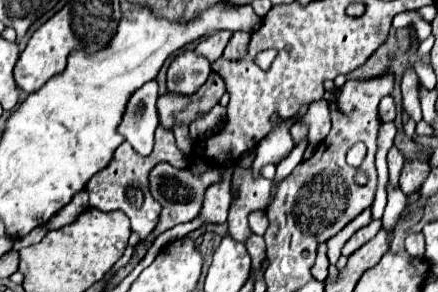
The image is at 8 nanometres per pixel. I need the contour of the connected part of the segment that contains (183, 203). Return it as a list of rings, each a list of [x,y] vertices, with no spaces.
[[[167,163],[155,165],[155,169],[151,169],[151,173],[149,173],[149,189],[151,189],[151,195],[161,203],[163,209],[161,209],[155,233],[151,233],[151,237],[147,237],[147,241],[143,241],[143,245],[135,245],[139,249],[139,257],[145,255],[145,245],[151,245],[163,231],[175,227],[177,223],[185,223],[185,221],[191,221],[193,217],[197,217],[197,213],[199,213],[199,209],[203,205],[203,193],[205,193],[205,189],[211,183],[217,183],[217,181],[219,181],[217,167],[209,169],[201,177],[197,177],[189,169],[175,169],[173,165],[167,165]]]

